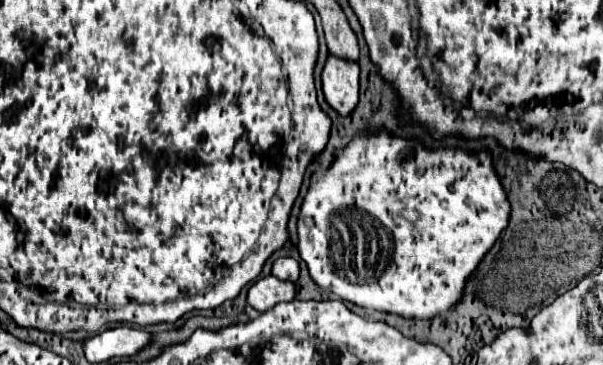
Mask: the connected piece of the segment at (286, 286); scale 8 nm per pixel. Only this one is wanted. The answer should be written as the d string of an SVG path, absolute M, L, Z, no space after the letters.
M264 277L256 281L248 291L248 305L260 313L270 311L280 301L292 301L296 297L296 285L290 281L280 281L276 277Z

